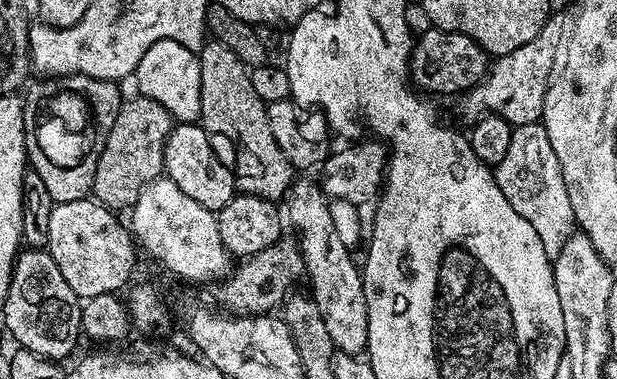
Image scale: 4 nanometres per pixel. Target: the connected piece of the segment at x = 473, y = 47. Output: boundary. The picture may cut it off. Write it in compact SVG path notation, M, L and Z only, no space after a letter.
M432 26L426 29L422 36L416 37L411 57L411 80L422 93L442 92L445 96L452 92L464 94L489 73L491 57L479 46L479 42L462 32L445 32Z

